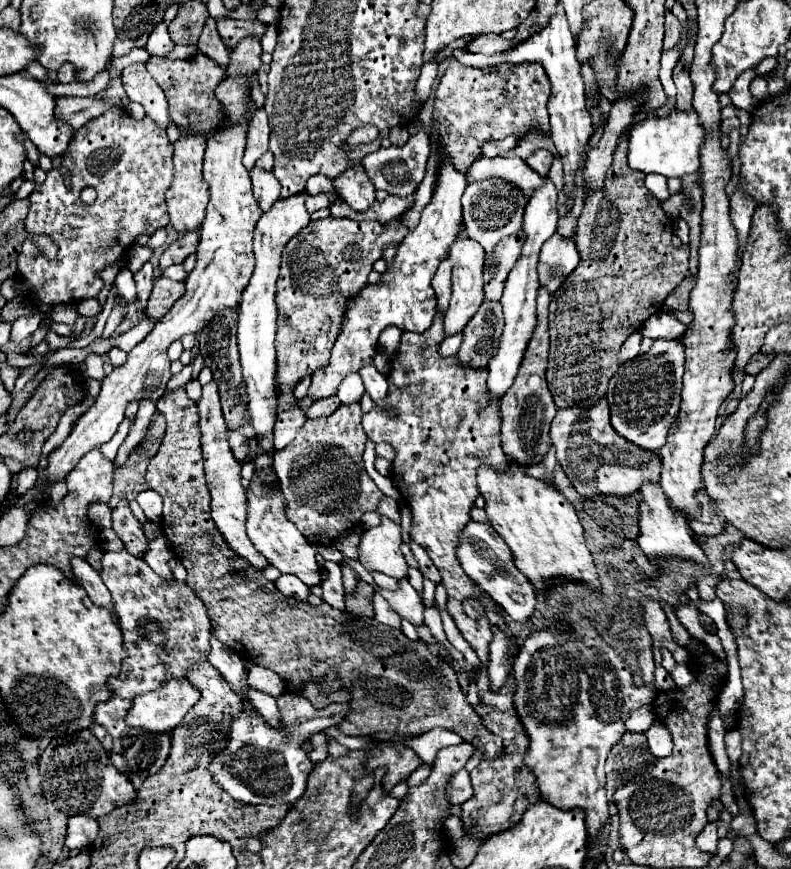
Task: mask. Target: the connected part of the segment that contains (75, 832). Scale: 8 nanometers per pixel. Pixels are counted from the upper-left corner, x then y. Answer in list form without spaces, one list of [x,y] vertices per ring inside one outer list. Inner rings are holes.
[[[71,816],[69,818],[69,826],[67,826],[67,838],[65,838],[65,846],[69,850],[77,848],[77,850],[87,850],[95,836],[99,832],[99,824],[95,818],[89,816]]]

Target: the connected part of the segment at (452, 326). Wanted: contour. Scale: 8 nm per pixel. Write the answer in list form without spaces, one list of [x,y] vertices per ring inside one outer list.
[[[463,226],[459,228],[459,236],[451,248],[451,256],[449,260],[453,262],[453,296],[451,296],[451,304],[449,310],[443,318],[443,332],[445,336],[453,336],[463,332],[463,328],[467,326],[467,322],[475,316],[475,312],[479,310],[485,294],[483,294],[483,260],[485,260],[485,250],[475,244],[475,240],[467,240],[467,236],[463,236]]]

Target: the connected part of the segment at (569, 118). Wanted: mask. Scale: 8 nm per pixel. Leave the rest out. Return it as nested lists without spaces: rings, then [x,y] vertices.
[[[559,2],[555,12],[549,18],[547,28],[543,32],[531,36],[527,42],[517,46],[509,52],[495,53],[493,55],[483,55],[470,53],[468,51],[455,49],[452,52],[452,60],[458,61],[463,65],[469,65],[477,68],[498,66],[505,62],[523,63],[539,62],[543,64],[549,80],[551,80],[551,96],[549,96],[549,116],[551,116],[551,138],[561,154],[563,160],[563,170],[565,170],[565,180],[563,180],[563,192],[567,196],[567,208],[573,208],[573,190],[575,190],[575,176],[577,170],[581,168],[583,154],[587,150],[587,142],[593,134],[591,128],[591,114],[587,112],[585,106],[585,84],[581,78],[581,64],[575,58],[575,38],[569,30],[565,8]]]

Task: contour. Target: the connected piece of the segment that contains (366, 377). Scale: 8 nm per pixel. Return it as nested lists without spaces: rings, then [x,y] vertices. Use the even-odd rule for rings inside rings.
[[[365,364],[359,370],[359,374],[361,374],[361,378],[365,382],[365,388],[367,388],[367,394],[373,398],[373,402],[379,404],[383,410],[391,412],[391,416],[395,416],[395,410],[387,404],[387,390],[389,390],[387,378],[383,374],[379,374],[373,364]]]

